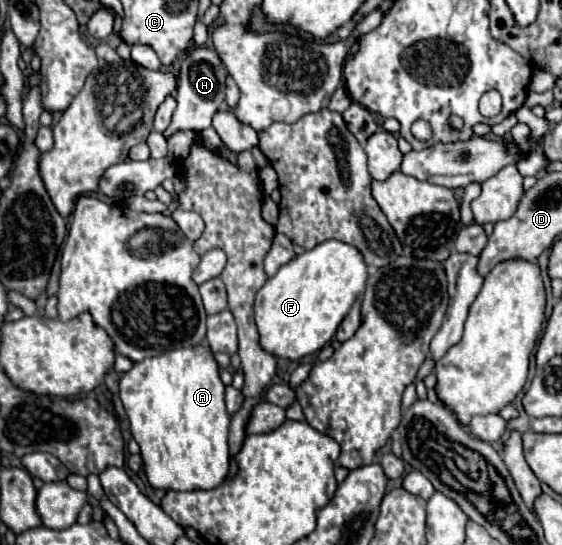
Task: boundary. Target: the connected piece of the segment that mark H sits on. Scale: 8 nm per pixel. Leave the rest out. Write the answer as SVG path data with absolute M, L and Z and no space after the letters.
M193 47L189 55L179 65L179 77L177 77L177 109L173 113L171 125L163 131L165 137L171 137L175 131L191 129L195 133L211 127L211 117L219 109L219 105L225 99L225 77L227 69L215 49L211 47Z

